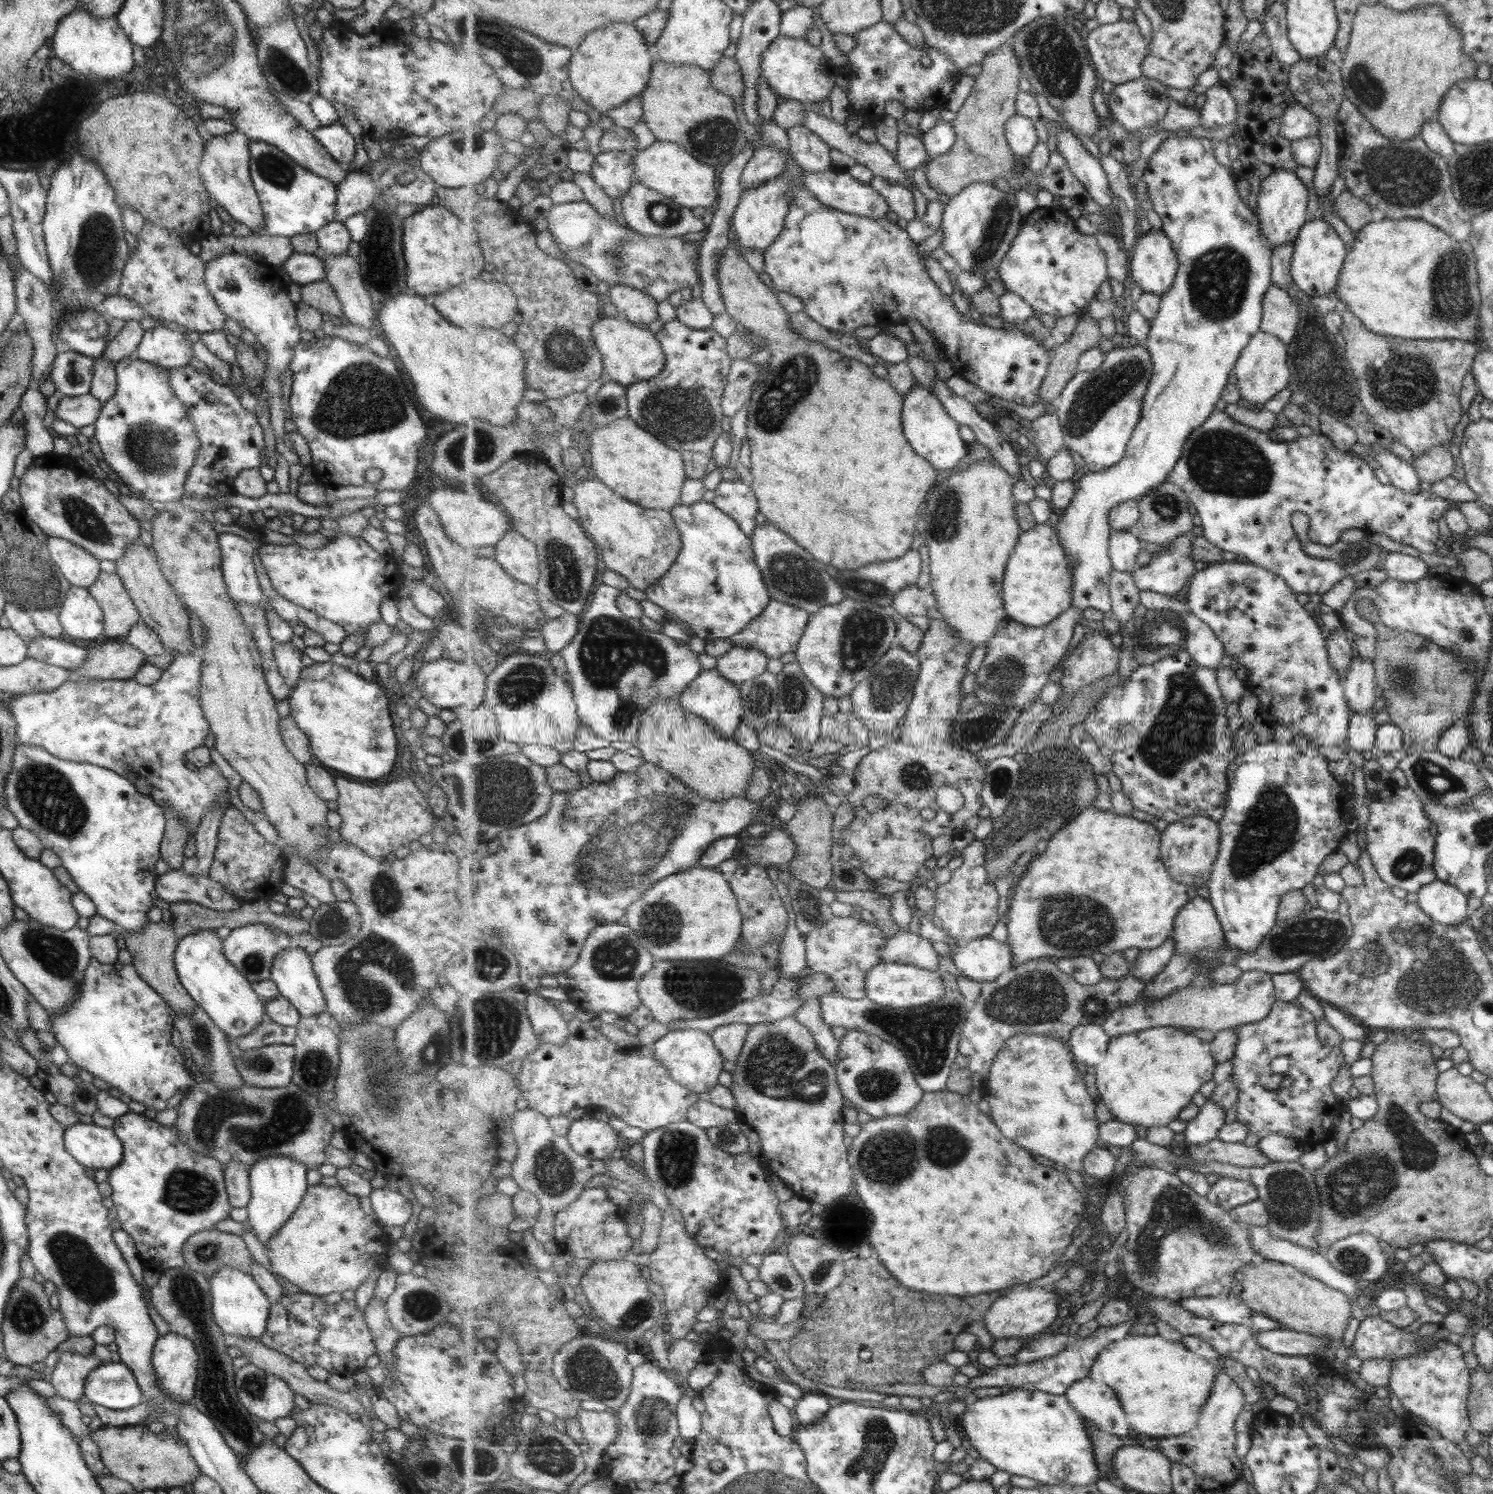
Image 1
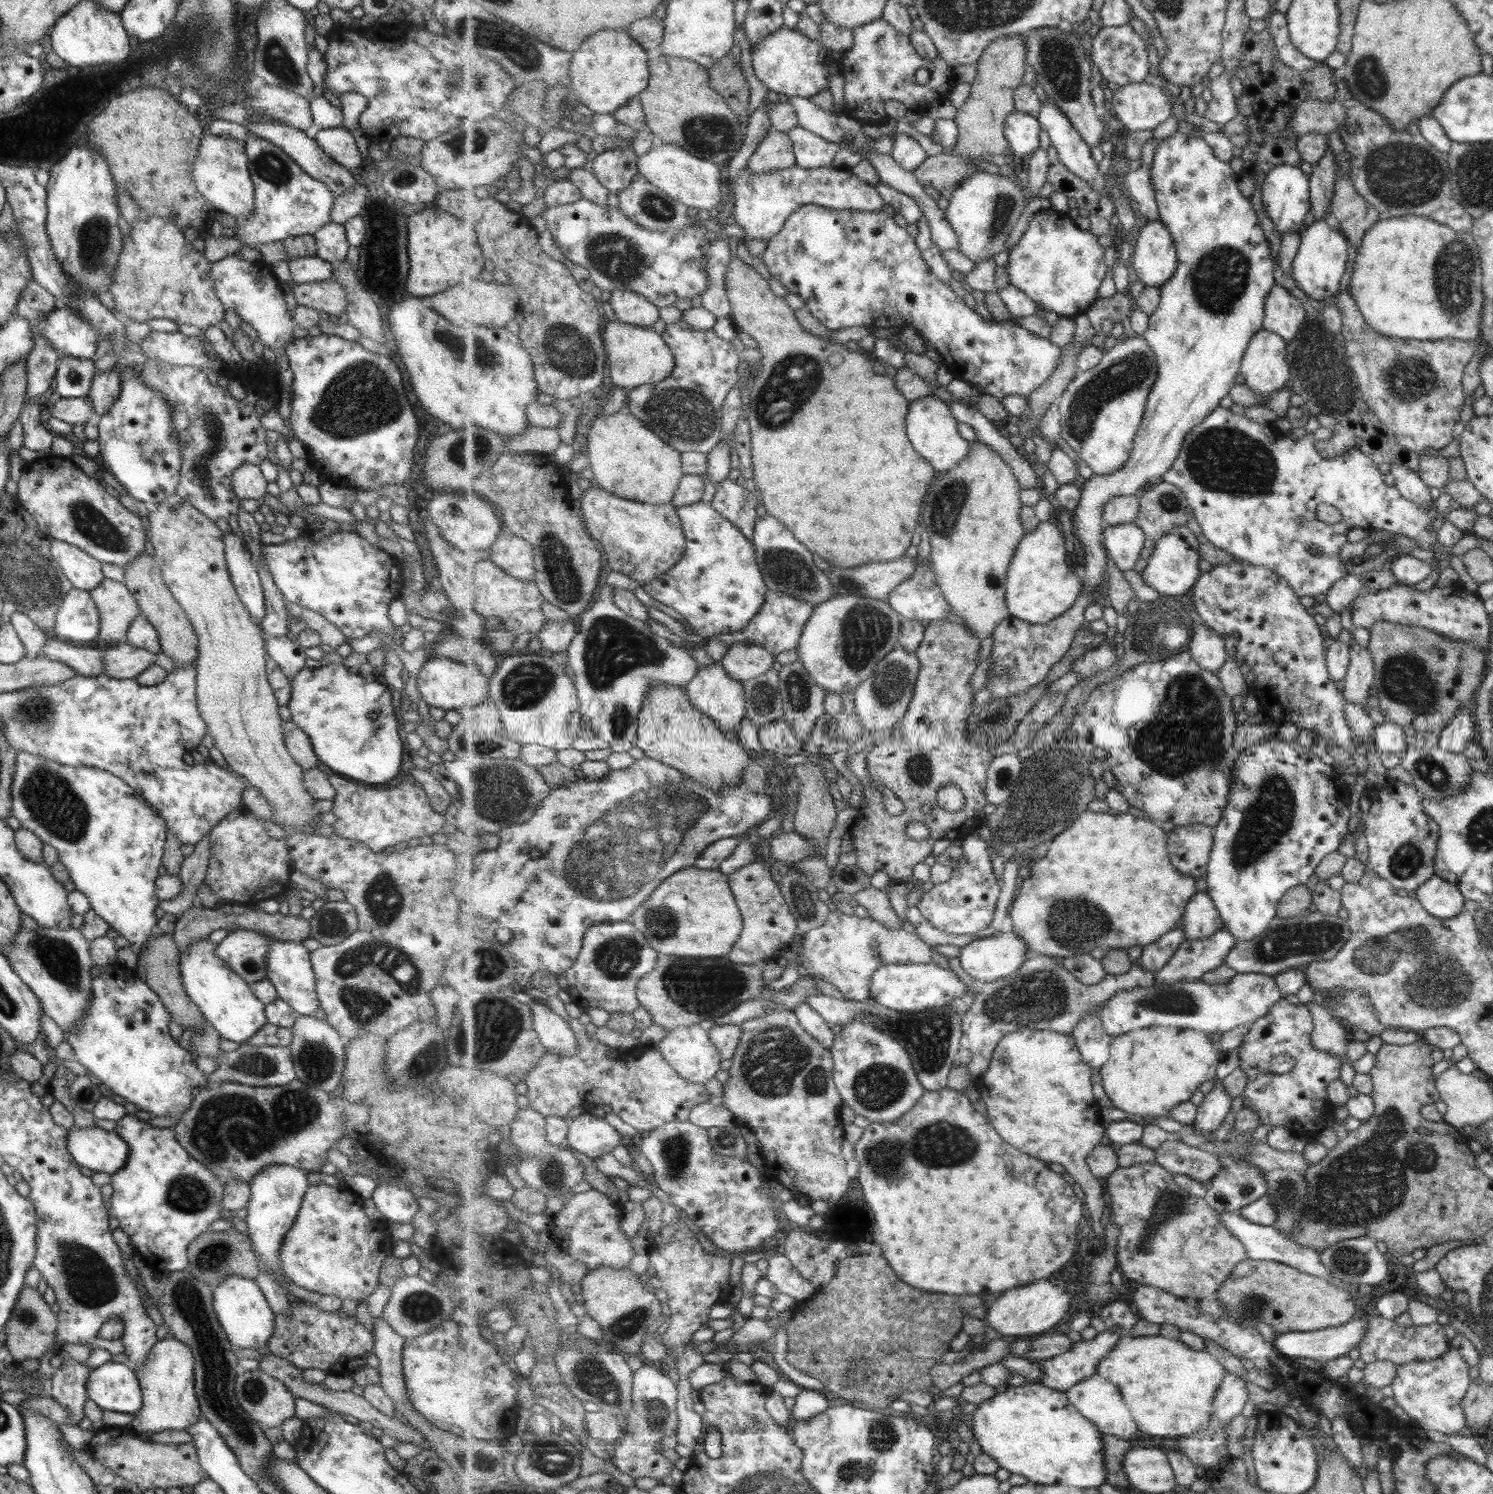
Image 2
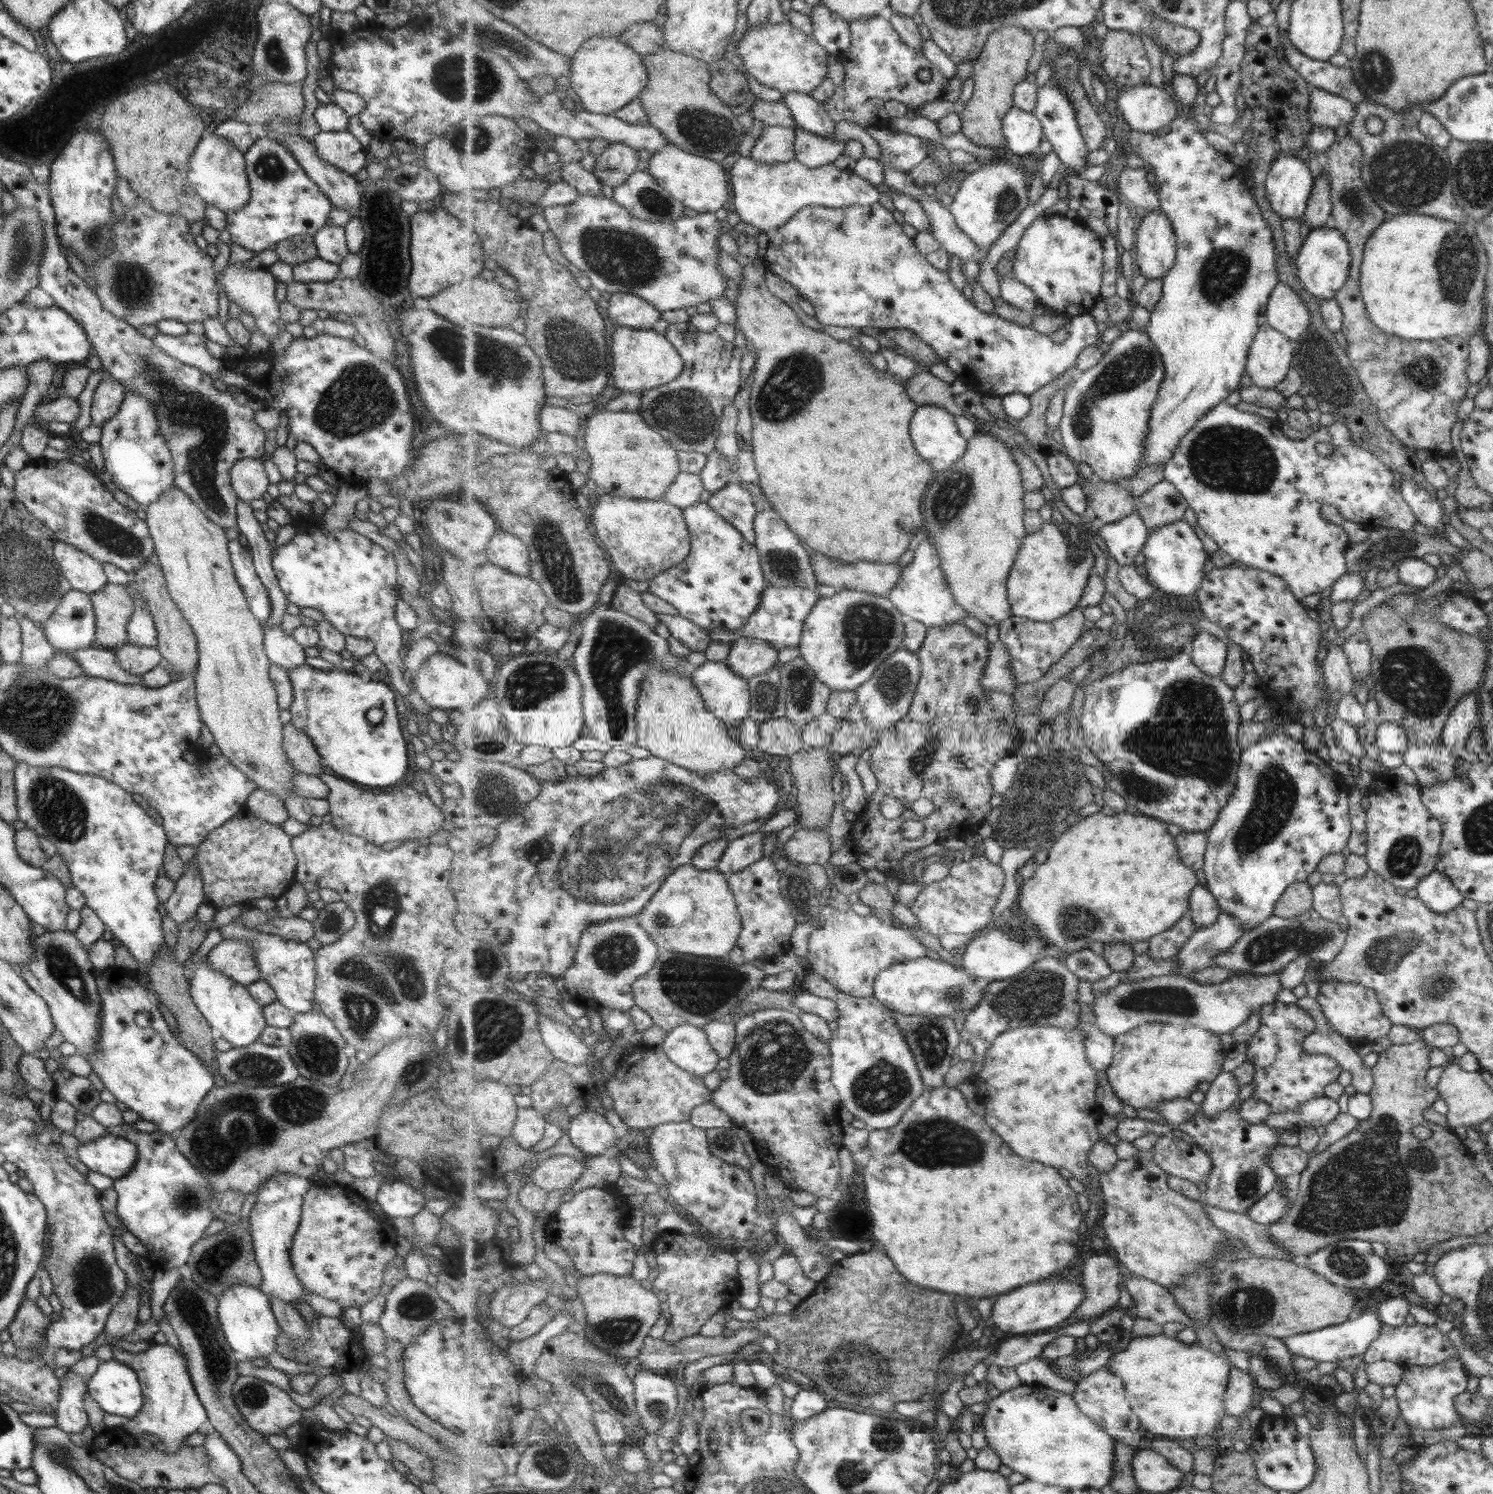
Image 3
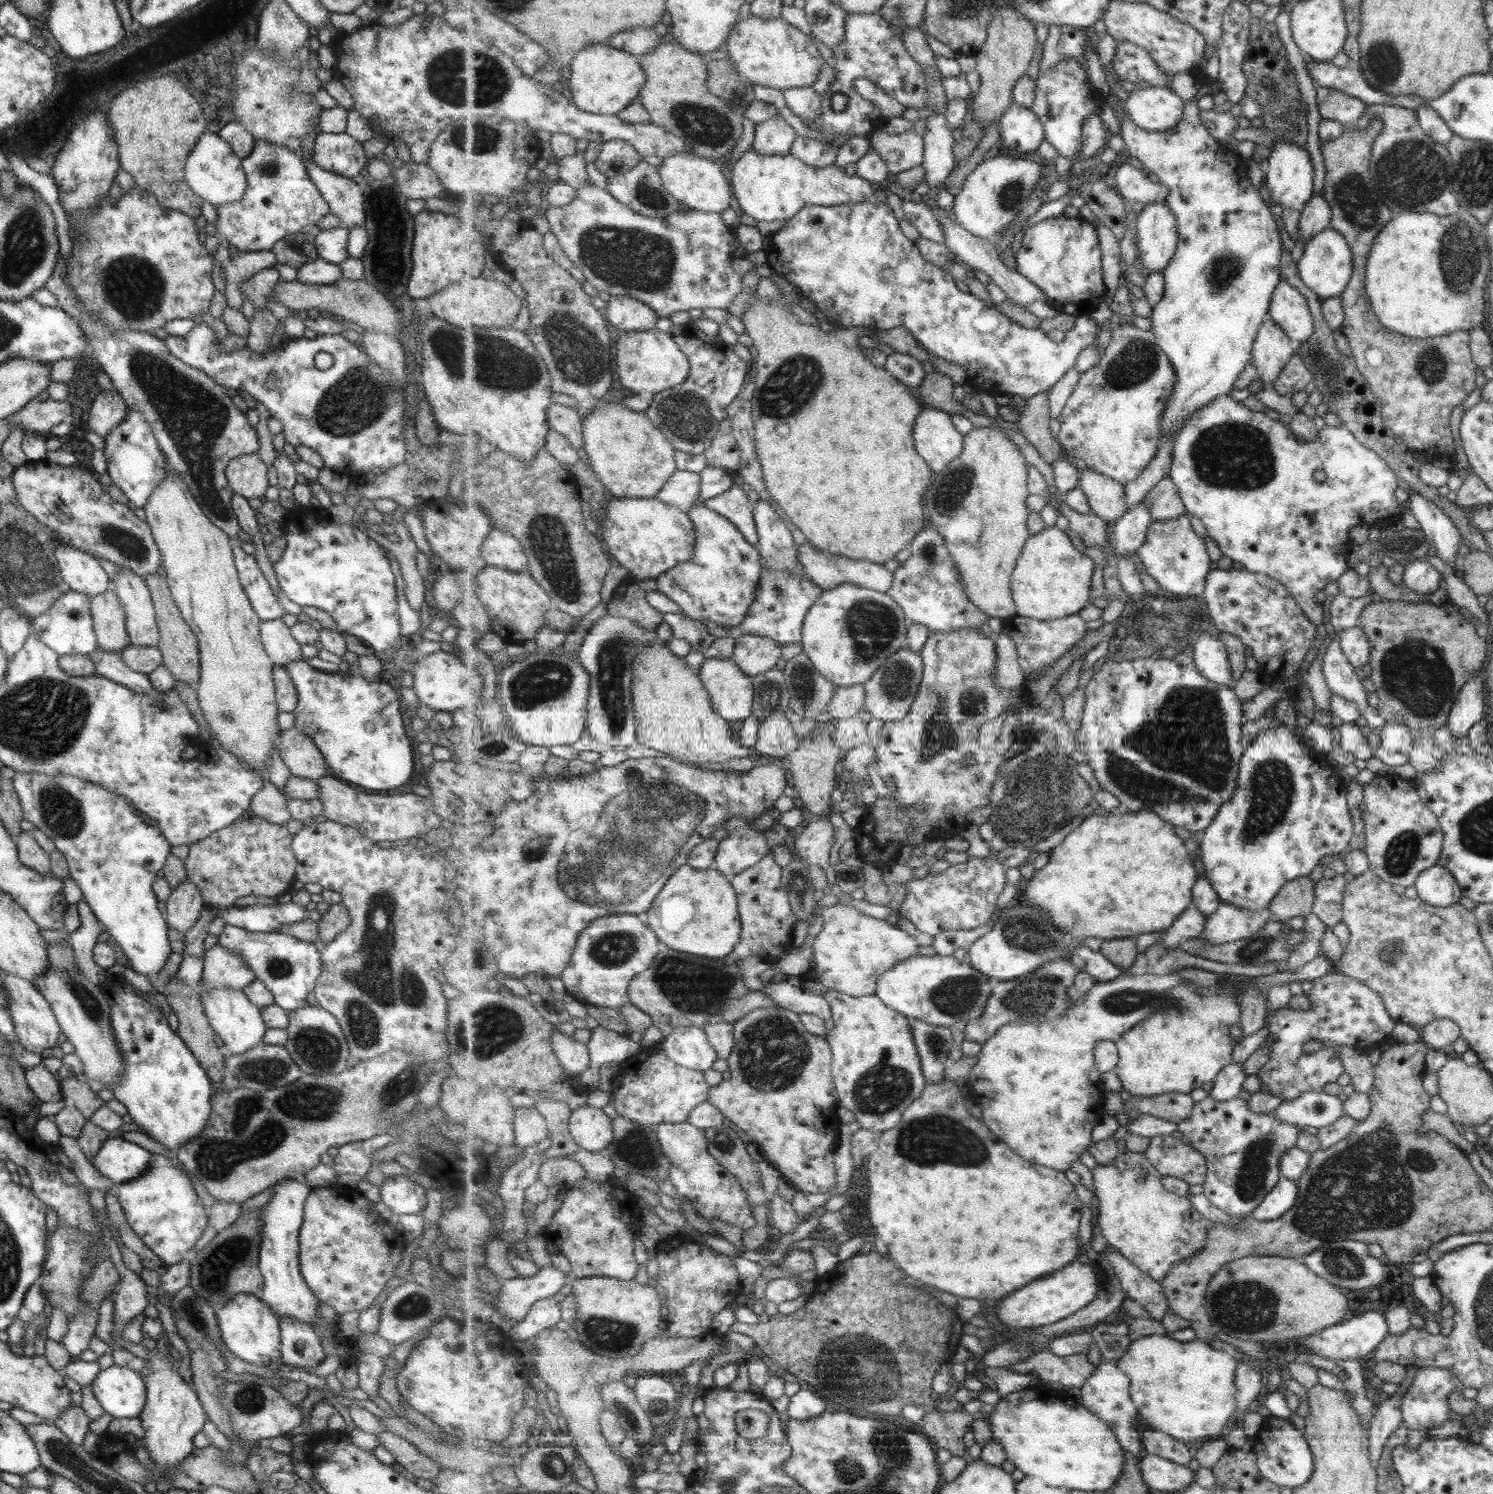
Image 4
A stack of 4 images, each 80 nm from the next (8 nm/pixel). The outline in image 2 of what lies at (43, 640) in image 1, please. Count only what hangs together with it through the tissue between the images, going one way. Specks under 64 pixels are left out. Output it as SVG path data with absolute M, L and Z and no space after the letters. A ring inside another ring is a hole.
M48 637L40 648L39 656L61 662L75 671L76 676L96 677L105 674L101 651L77 644L61 642Z

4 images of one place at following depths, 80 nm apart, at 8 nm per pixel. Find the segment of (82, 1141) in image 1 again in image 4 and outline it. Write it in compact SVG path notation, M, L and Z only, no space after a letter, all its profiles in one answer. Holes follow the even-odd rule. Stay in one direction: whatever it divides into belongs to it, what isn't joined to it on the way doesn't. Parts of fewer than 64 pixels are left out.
M109 1136L96 1150L95 1156L91 1156L89 1163L99 1174L109 1178L113 1186L137 1178L151 1162L150 1153L131 1142L122 1140L120 1136Z

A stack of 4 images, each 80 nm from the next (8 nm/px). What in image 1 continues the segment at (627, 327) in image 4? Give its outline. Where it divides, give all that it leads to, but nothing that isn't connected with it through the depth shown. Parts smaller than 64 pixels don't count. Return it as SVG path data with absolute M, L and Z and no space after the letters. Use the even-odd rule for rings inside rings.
M621 285L609 288L607 301L617 308L620 317L634 323L648 325L659 319L658 302L635 287Z

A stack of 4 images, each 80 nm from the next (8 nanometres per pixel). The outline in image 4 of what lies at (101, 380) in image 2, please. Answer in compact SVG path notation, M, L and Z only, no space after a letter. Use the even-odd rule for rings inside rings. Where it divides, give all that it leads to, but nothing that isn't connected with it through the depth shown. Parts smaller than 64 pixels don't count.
M98 389L91 403L85 426L104 439L125 416L126 402L115 389Z

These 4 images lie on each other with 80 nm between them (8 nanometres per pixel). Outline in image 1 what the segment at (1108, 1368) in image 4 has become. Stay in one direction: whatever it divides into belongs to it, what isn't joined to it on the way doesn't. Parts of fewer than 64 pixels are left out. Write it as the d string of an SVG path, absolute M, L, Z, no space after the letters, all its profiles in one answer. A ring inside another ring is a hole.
M1090 1376L1075 1381L1064 1394L1087 1421L1101 1426L1104 1431L1124 1437L1131 1434L1125 1409L1114 1390Z

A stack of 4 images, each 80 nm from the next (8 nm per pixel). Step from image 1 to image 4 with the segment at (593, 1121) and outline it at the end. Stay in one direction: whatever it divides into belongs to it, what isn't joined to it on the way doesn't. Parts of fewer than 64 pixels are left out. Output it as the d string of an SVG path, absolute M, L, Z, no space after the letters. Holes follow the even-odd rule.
M583 1105L572 1111L570 1131L577 1145L600 1153L614 1141L614 1121L602 1109Z

